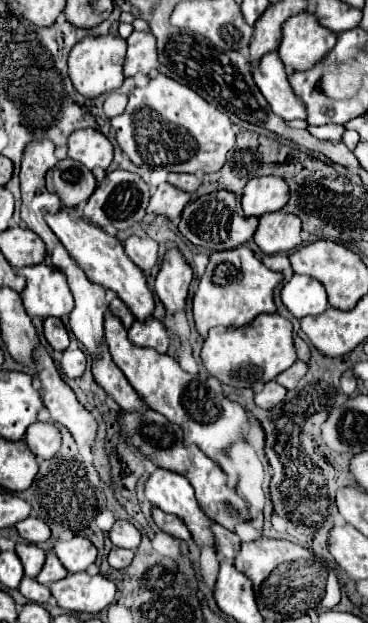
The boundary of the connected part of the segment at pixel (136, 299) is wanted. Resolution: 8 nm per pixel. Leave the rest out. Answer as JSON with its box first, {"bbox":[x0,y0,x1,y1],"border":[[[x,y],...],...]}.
{"bbox":[46,208,156,322],"border":[[[62,208],[62,212],[58,212],[58,214],[46,214],[46,222],[52,228],[52,232],[60,238],[60,242],[66,246],[66,250],[70,250],[70,254],[74,254],[76,262],[82,266],[82,270],[86,270],[86,276],[92,282],[116,292],[116,296],[130,308],[130,312],[136,316],[138,322],[148,320],[154,314],[156,304],[154,304],[154,294],[146,286],[146,278],[144,278],[142,270],[136,264],[132,264],[132,260],[126,256],[124,246],[120,244],[118,238],[108,236],[92,222],[72,218],[70,212],[72,210]]]}

